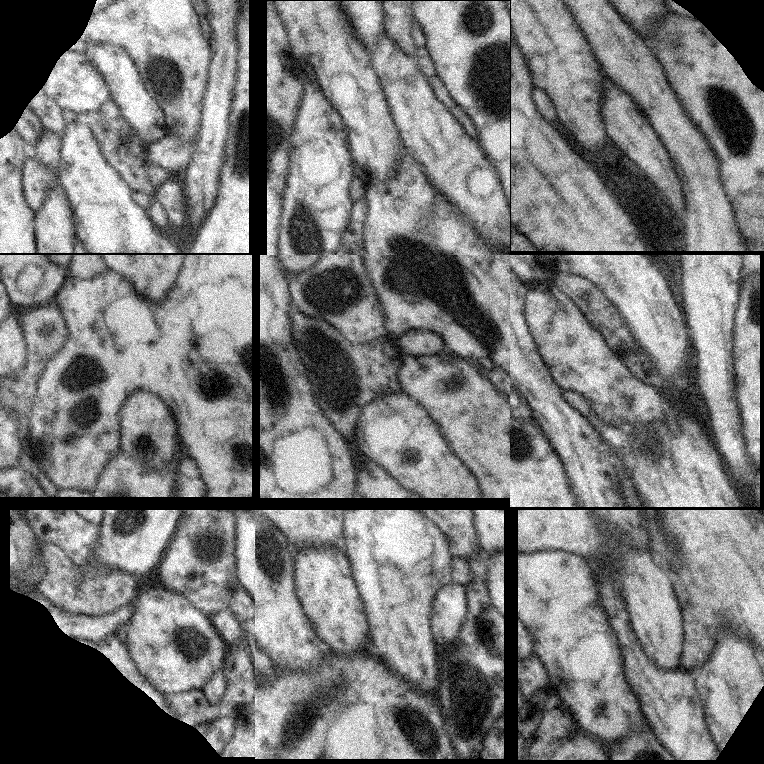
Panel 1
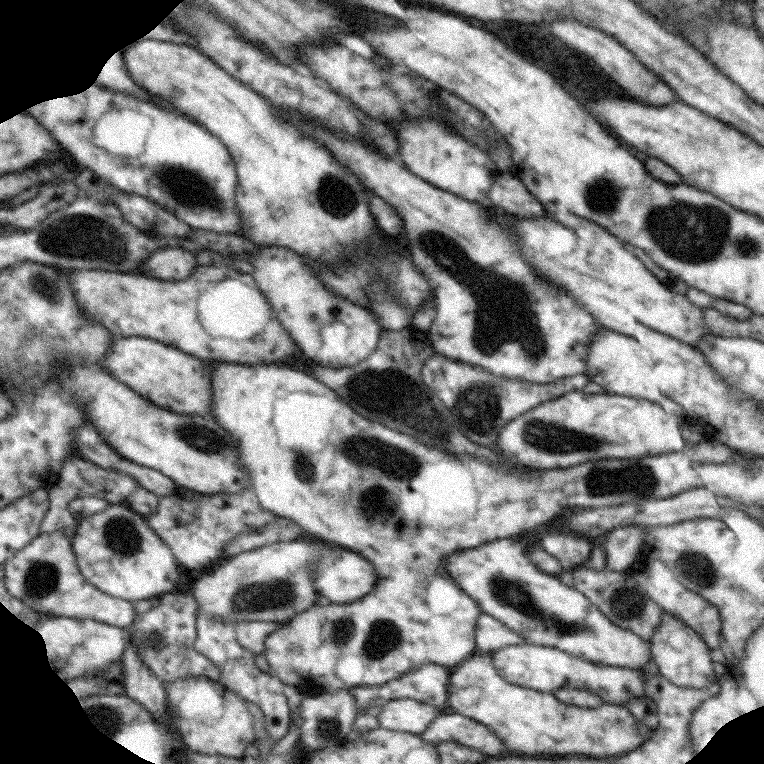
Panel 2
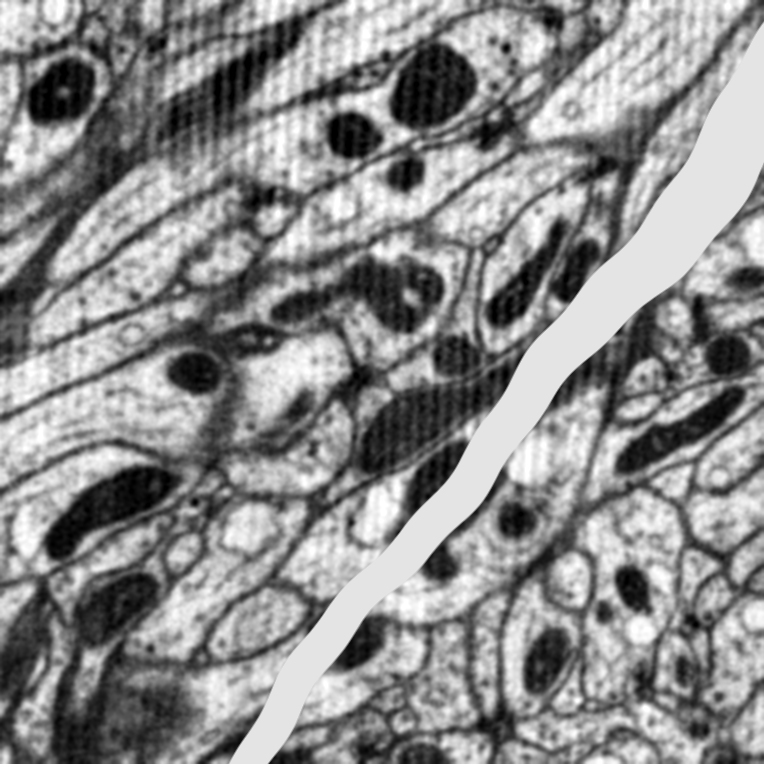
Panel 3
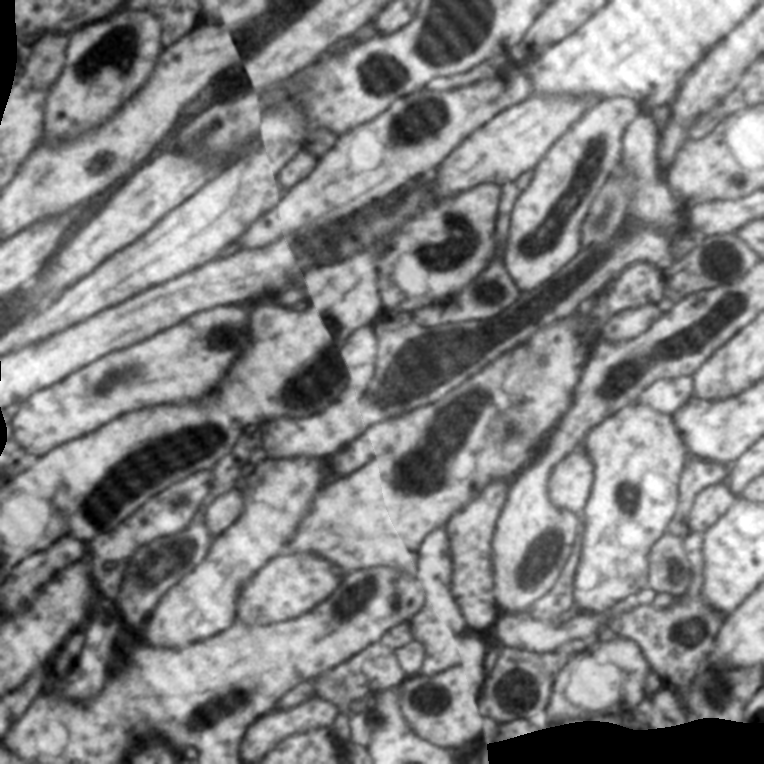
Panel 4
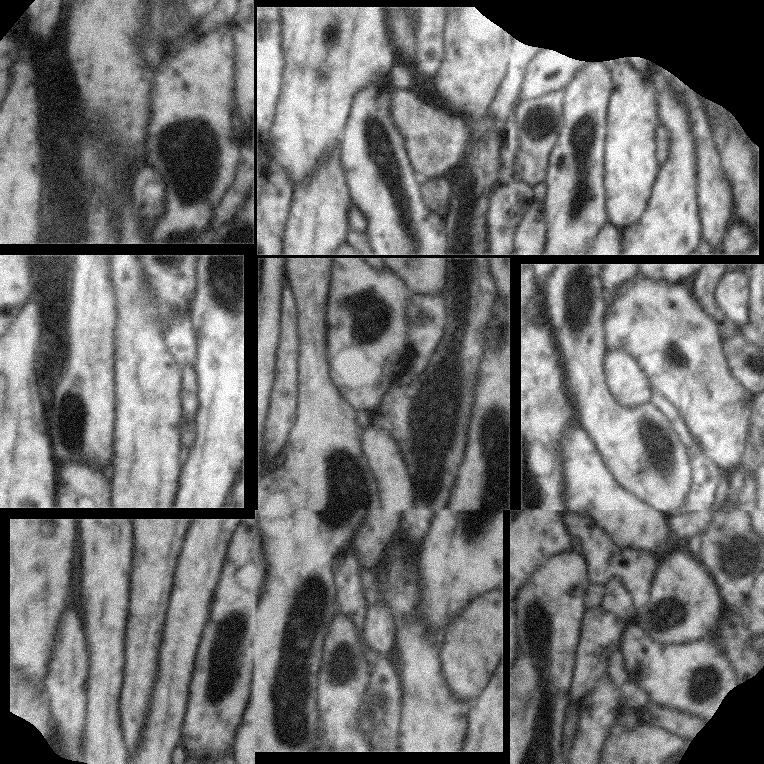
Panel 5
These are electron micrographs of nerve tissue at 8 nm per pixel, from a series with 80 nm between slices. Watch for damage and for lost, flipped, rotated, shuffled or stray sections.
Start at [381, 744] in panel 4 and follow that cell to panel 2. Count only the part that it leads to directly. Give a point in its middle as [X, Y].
[44, 575]

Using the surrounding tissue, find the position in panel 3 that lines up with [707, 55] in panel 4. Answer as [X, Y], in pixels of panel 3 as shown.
[668, 114]

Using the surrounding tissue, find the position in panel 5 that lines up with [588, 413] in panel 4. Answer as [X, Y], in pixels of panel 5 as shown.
[586, 326]

